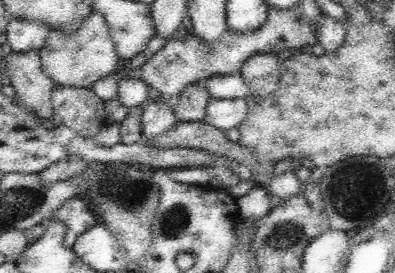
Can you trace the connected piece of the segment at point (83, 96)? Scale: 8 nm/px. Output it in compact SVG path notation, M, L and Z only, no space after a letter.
M55 84L51 95L54 114L60 115L62 125L93 138L107 123L104 100L91 87L75 88Z

